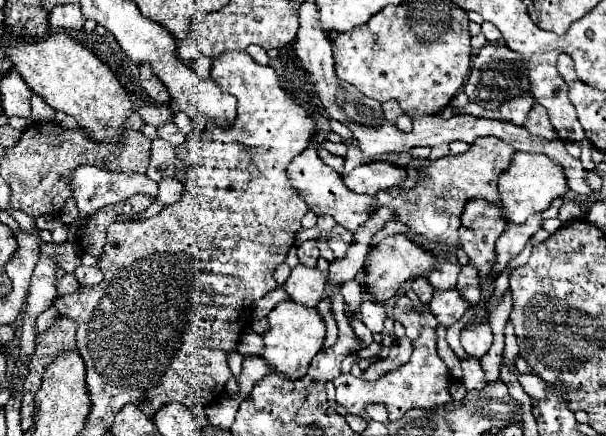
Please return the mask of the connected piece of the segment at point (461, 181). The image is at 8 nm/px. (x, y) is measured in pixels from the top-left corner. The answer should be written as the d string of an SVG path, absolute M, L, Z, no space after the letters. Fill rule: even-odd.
M479 137L469 147L469 151L465 151L461 155L447 155L447 157L435 159L435 161L423 159L423 157L413 159L413 161L421 163L419 179L415 181L415 185L409 191L405 189L403 183L393 189L385 189L385 191L377 193L377 201L379 201L379 205L387 205L387 207L395 209L397 219L401 223L409 225L409 229L413 233L419 233L419 235L427 237L429 241L447 243L447 245L457 247L459 245L457 229L461 225L459 217L461 217L465 203L469 199L483 197L483 199L499 205L497 177L509 165L513 153L515 153L515 149L503 141L497 141L497 137Z

